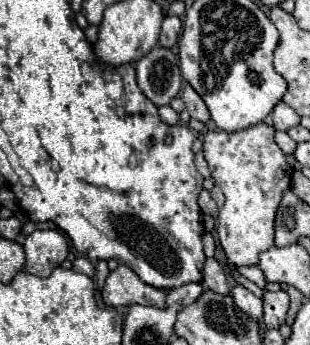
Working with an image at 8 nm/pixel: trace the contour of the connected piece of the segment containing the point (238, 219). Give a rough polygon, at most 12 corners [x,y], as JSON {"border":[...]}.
{"border":[[274,126],[204,134],[226,196],[216,234],[236,266],[274,246],[292,166]]}

